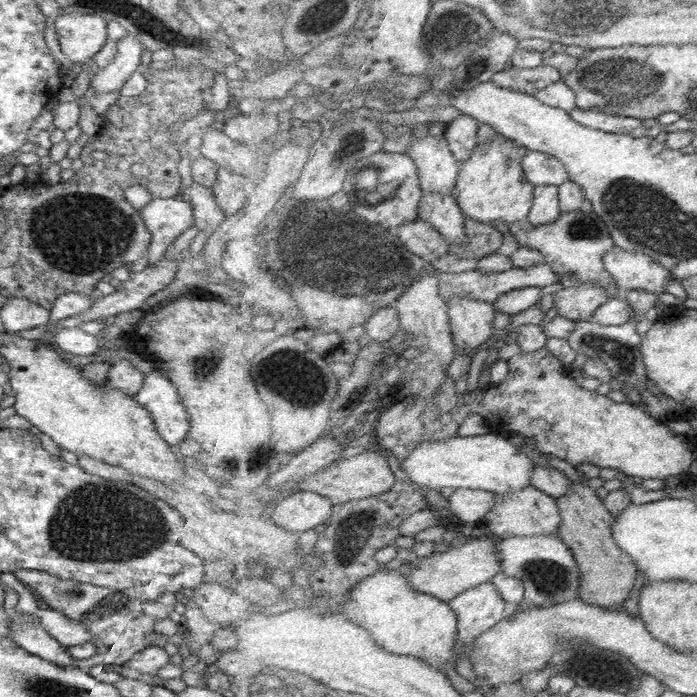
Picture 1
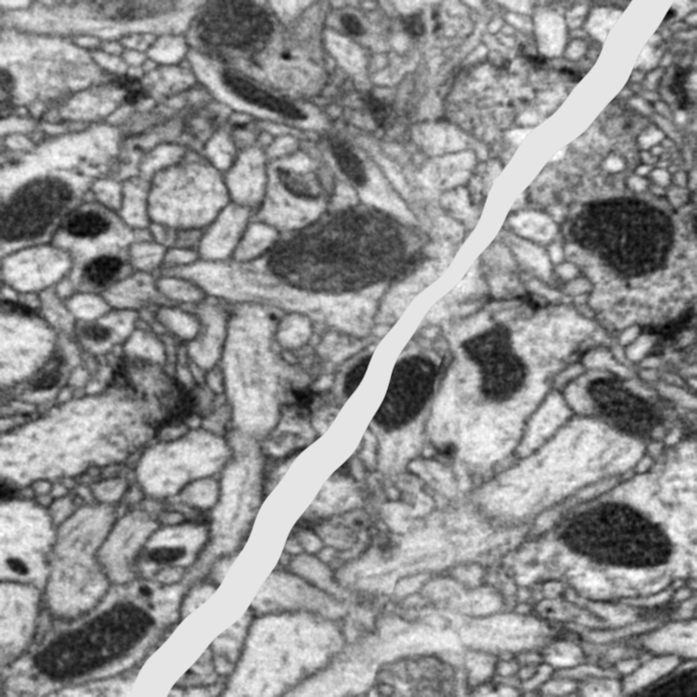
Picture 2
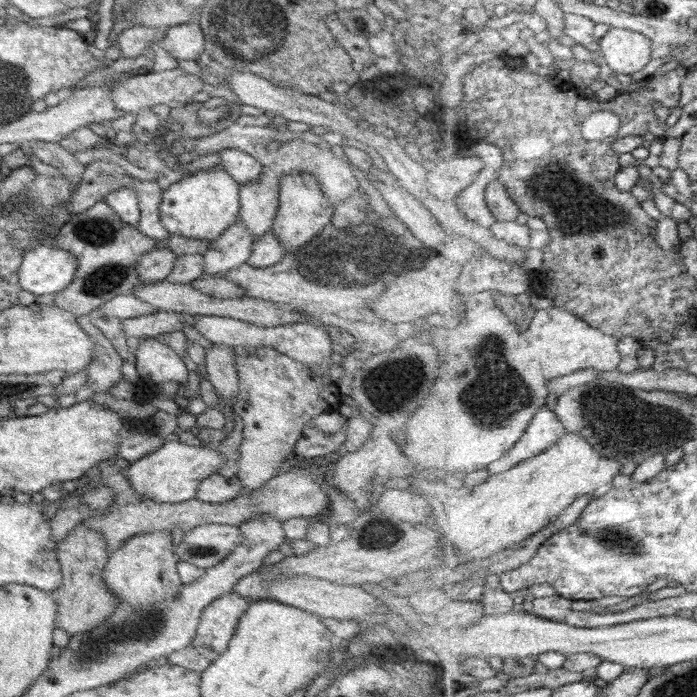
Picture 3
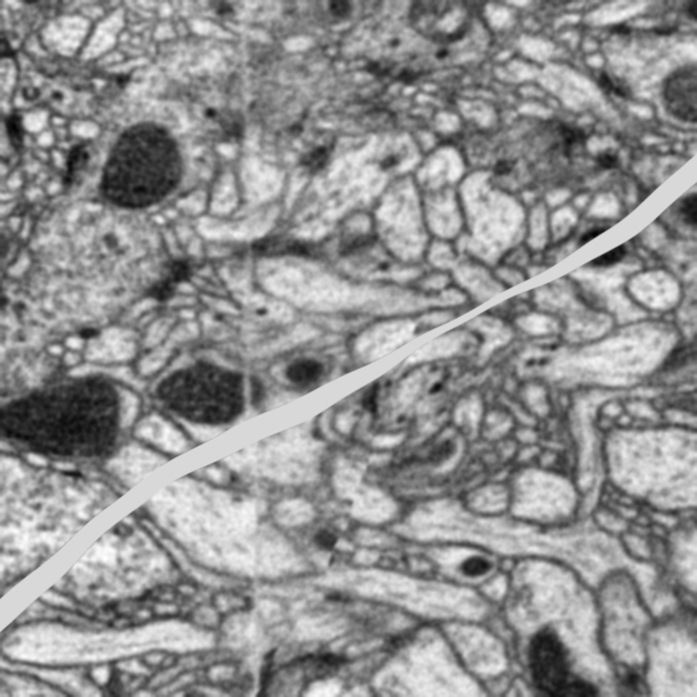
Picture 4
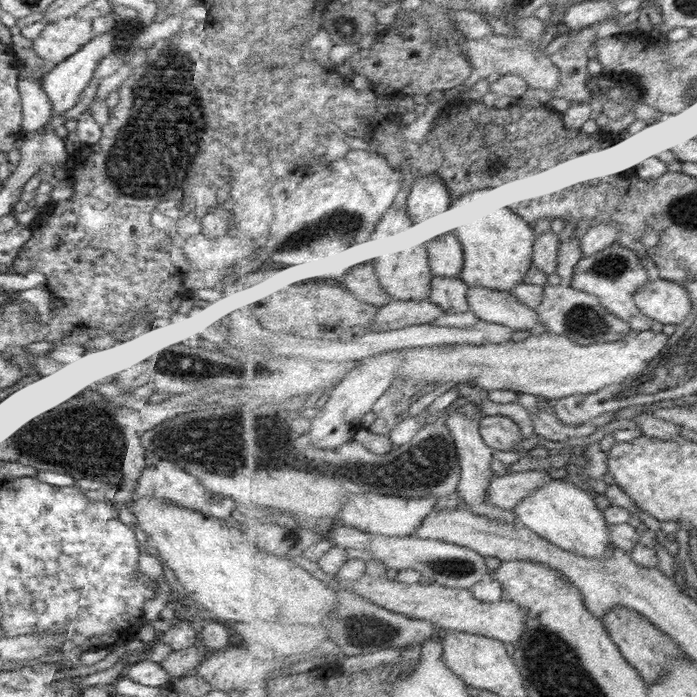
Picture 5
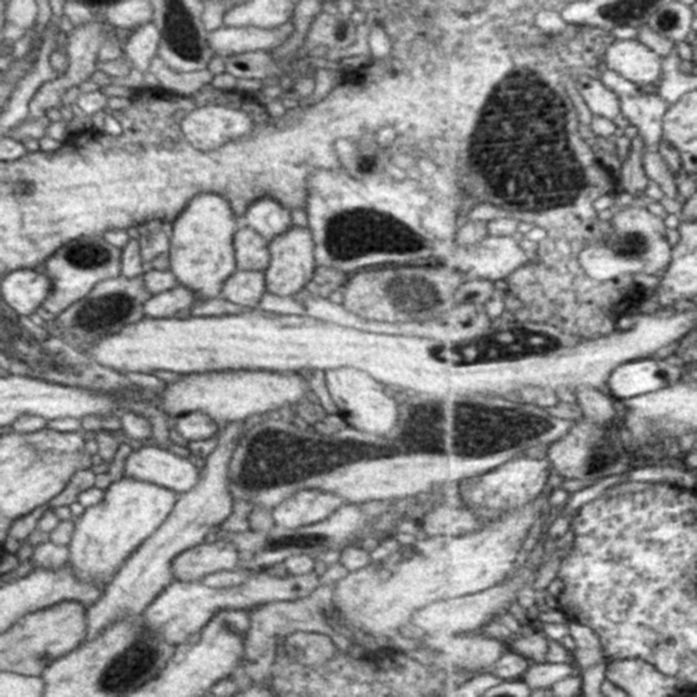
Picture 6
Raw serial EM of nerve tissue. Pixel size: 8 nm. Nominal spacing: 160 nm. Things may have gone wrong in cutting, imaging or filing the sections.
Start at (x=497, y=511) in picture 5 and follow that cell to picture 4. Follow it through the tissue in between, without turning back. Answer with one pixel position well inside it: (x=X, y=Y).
(x=468, y=415)

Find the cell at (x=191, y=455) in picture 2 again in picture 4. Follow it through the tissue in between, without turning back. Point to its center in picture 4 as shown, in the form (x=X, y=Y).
(x=538, y=496)

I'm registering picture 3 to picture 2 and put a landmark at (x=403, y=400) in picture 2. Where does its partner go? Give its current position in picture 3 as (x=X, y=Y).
(x=396, y=384)

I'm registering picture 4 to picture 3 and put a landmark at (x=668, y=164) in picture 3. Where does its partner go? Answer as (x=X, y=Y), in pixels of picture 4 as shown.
(x=28, y=149)

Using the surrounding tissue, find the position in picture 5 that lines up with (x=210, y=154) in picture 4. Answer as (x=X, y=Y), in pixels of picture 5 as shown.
(x=203, y=170)

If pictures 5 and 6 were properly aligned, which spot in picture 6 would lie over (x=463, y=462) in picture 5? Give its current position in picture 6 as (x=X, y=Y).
(x=234, y=446)

